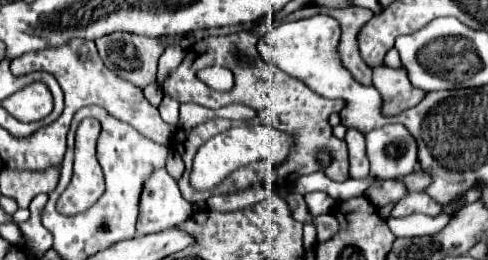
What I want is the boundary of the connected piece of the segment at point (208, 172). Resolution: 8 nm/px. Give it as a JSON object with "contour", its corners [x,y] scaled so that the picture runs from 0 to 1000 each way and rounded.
{"contour":[[[490,481],[473,488],[441,527],[432,527],[420,558],[408,565],[400,612],[395,612],[395,658],[391,658],[391,712],[400,727],[436,727],[449,712],[465,673],[473,673],[482,650],[510,635],[518,619],[543,619],[555,650],[568,650],[588,596],[596,588],[605,542],[596,512],[580,512],[559,496],[555,481]]]}

